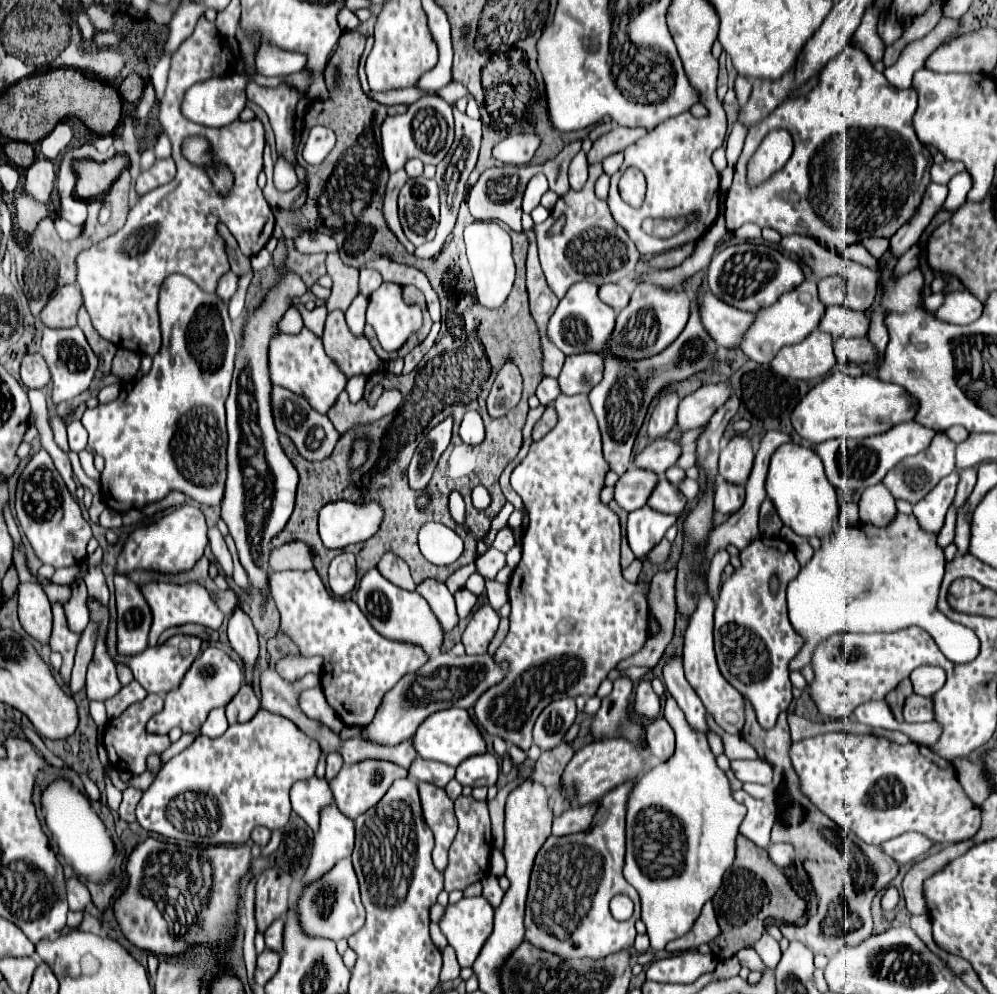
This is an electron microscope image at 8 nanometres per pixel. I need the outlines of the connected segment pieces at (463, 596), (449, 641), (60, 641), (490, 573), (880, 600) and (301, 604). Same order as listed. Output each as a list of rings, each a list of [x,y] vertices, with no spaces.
[[[466,588],[458,590],[454,596],[456,596],[456,614],[458,614],[458,620],[464,620],[470,614],[470,610],[476,604],[478,598],[474,594],[470,594]]]
[[[467,620],[461,621],[452,631],[444,634],[443,652],[448,652],[455,644],[461,641],[461,636],[468,622]]]
[[[54,602],[52,604],[52,610],[54,610],[54,628],[52,628],[52,636],[50,636],[50,644],[48,646],[50,646],[52,652],[60,652],[62,654],[60,676],[68,684],[70,682],[72,662],[74,662],[74,652],[76,652],[76,644],[78,644],[80,634],[74,634],[74,632],[68,630],[62,604]]]
[[[490,548],[484,556],[480,556],[478,560],[476,560],[476,572],[482,576],[482,578],[490,578],[490,580],[494,580],[496,578],[496,572],[502,568],[506,564],[506,556],[500,552],[500,550],[496,550],[496,548]]]
[[[896,512],[890,524],[878,528],[874,524],[856,524],[856,526],[840,526],[830,538],[824,538],[820,550],[814,552],[812,560],[800,568],[798,576],[788,582],[786,600],[792,626],[806,638],[806,646],[800,650],[796,658],[790,660],[788,670],[800,670],[810,664],[814,646],[836,632],[894,632],[906,626],[922,626],[926,628],[940,650],[952,662],[970,662],[978,656],[978,638],[970,628],[954,624],[938,610],[938,592],[944,576],[944,550],[936,542],[938,534],[930,534],[920,528],[914,514]]]
[[[316,570],[272,572],[270,590],[280,612],[280,632],[298,646],[302,656],[324,658],[322,690],[346,726],[364,726],[370,722],[380,706],[382,694],[386,694],[402,674],[418,670],[418,666],[428,660],[428,654],[420,646],[410,644],[410,648],[402,648],[400,642],[380,636],[354,600],[332,596],[324,588]]]

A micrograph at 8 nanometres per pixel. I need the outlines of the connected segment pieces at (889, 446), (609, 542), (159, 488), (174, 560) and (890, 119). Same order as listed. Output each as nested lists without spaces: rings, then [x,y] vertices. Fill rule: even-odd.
[[[902,422],[898,426],[892,426],[892,430],[868,436],[868,438],[834,438],[828,442],[814,444],[814,452],[822,458],[822,464],[826,468],[826,476],[832,486],[840,490],[864,490],[868,486],[874,486],[884,480],[884,476],[904,458],[914,456],[926,446],[930,446],[930,438],[934,432],[926,426],[918,426],[918,422]]]
[[[560,394],[554,402],[554,410],[558,414],[558,422],[556,426],[538,442],[534,442],[526,454],[526,458],[520,462],[520,466],[514,468],[512,472],[512,486],[514,490],[518,492],[518,496],[522,498],[526,510],[528,510],[528,516],[530,516],[530,526],[528,530],[524,532],[522,536],[522,558],[520,558],[520,564],[514,568],[512,572],[512,578],[510,578],[510,584],[508,584],[508,598],[510,598],[510,632],[506,636],[506,640],[500,644],[500,648],[496,650],[494,654],[494,662],[508,662],[508,672],[504,676],[502,682],[498,682],[496,686],[488,688],[474,704],[474,716],[476,716],[476,722],[482,730],[486,730],[492,738],[494,736],[500,736],[504,742],[508,744],[516,744],[518,748],[522,748],[524,752],[528,752],[528,748],[532,746],[532,726],[538,718],[538,714],[554,700],[560,700],[560,698],[576,698],[576,696],[594,696],[600,682],[608,676],[608,672],[624,658],[636,654],[638,650],[642,650],[646,638],[648,638],[648,602],[646,602],[646,592],[648,592],[648,582],[642,582],[639,580],[636,584],[632,582],[626,582],[620,574],[620,524],[618,524],[618,516],[600,502],[598,494],[602,490],[602,484],[604,484],[604,476],[608,472],[608,466],[606,466],[606,460],[602,456],[602,442],[600,442],[600,430],[598,430],[598,422],[594,418],[594,412],[590,408],[590,402],[588,402],[588,394],[576,394],[576,396],[564,396]]]
[[[170,274],[160,286],[158,314],[162,348],[152,358],[152,370],[140,380],[126,382],[114,402],[88,408],[82,416],[82,424],[88,430],[88,446],[106,460],[106,468],[102,470],[102,500],[116,512],[158,502],[172,490],[180,490],[200,504],[218,506],[226,482],[228,437],[224,402],[230,391],[238,350],[228,307],[218,294],[204,292],[190,278]]]
[[[190,504],[176,508],[174,512],[162,516],[150,526],[136,528],[126,538],[120,556],[116,558],[116,574],[130,574],[134,570],[154,570],[164,574],[180,574],[192,570],[194,564],[202,558],[204,548],[208,544],[206,538],[206,520],[204,514]]]
[[[846,46],[836,58],[832,58],[820,72],[816,86],[796,98],[788,98],[770,118],[762,120],[758,126],[748,130],[746,152],[740,154],[734,182],[726,192],[726,230],[734,232],[746,222],[754,222],[760,228],[772,228],[780,232],[780,236],[790,234],[806,234],[816,238],[832,252],[842,252],[850,244],[856,244],[864,238],[890,238],[896,230],[906,224],[922,204],[922,196],[930,184],[930,166],[932,154],[918,140],[912,116],[918,106],[918,94],[910,86],[906,90],[894,90],[888,80],[876,72],[862,54],[862,50],[854,50],[854,46]],[[782,128],[792,134],[794,152],[786,166],[778,170],[770,180],[760,184],[760,188],[748,188],[744,180],[744,166],[748,158],[754,154],[762,138],[774,130]]]

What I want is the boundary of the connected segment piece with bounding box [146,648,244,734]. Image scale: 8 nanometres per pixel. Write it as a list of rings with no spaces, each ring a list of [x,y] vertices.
[[[206,648],[194,660],[190,670],[182,678],[180,686],[166,694],[164,708],[148,720],[146,730],[150,730],[150,734],[168,734],[174,726],[180,726],[184,732],[198,732],[200,726],[204,724],[208,712],[212,708],[226,706],[232,700],[232,696],[240,690],[242,682],[244,682],[242,668],[224,650]]]

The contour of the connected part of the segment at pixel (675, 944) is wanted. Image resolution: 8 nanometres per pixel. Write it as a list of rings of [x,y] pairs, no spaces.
[[[706,902],[698,920],[694,922],[692,930],[688,934],[684,934],[682,938],[676,938],[672,942],[666,944],[666,950],[676,954],[676,952],[686,952],[686,950],[694,950],[700,944],[708,944],[710,940],[714,940],[718,936],[718,922],[716,922],[716,914],[712,908],[712,902]]]

